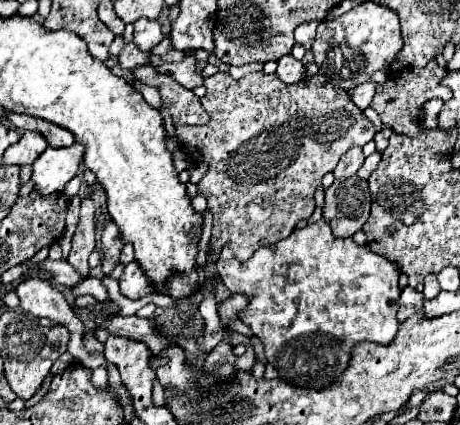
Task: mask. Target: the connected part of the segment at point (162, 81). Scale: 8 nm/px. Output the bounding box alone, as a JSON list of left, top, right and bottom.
[132,65,210,125]

